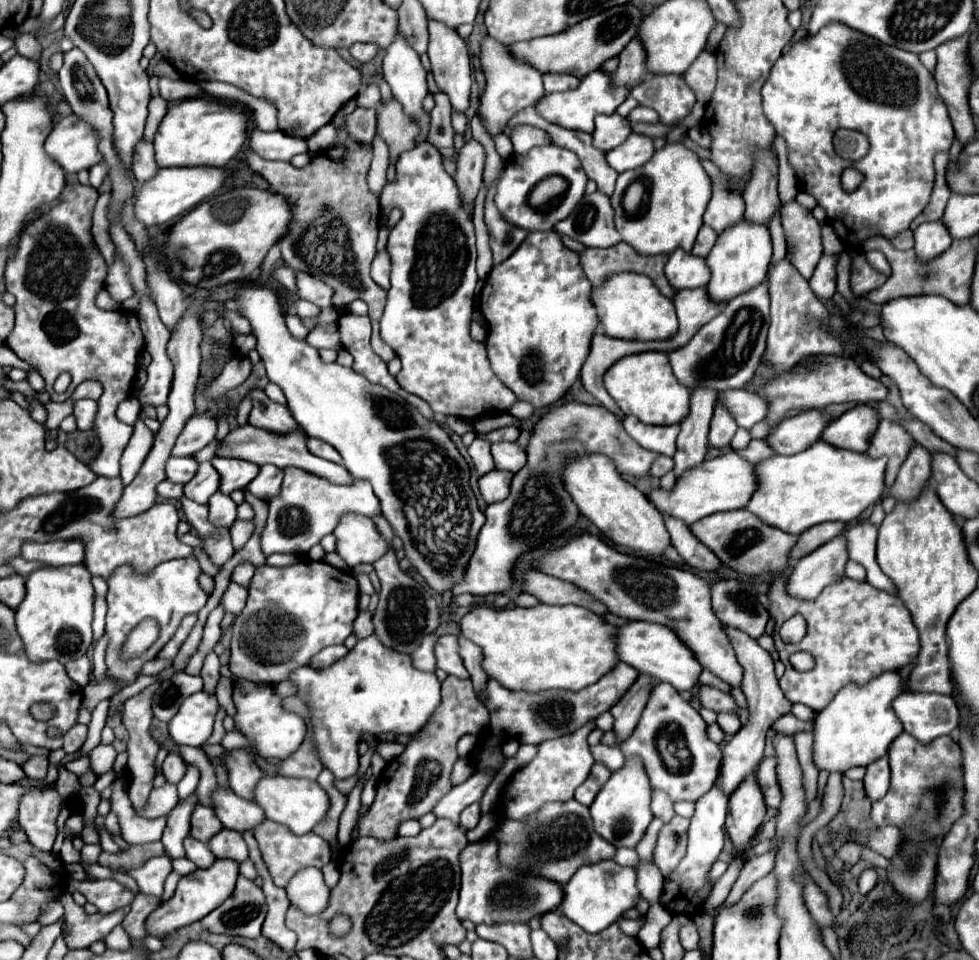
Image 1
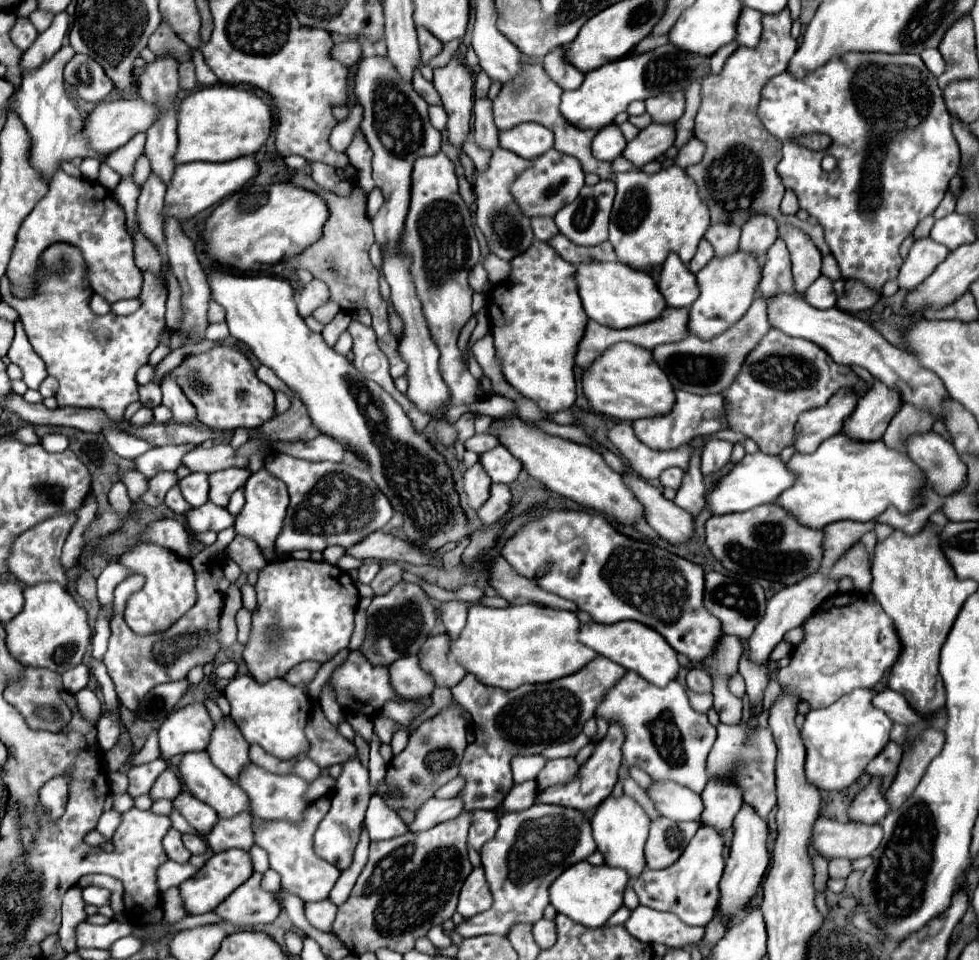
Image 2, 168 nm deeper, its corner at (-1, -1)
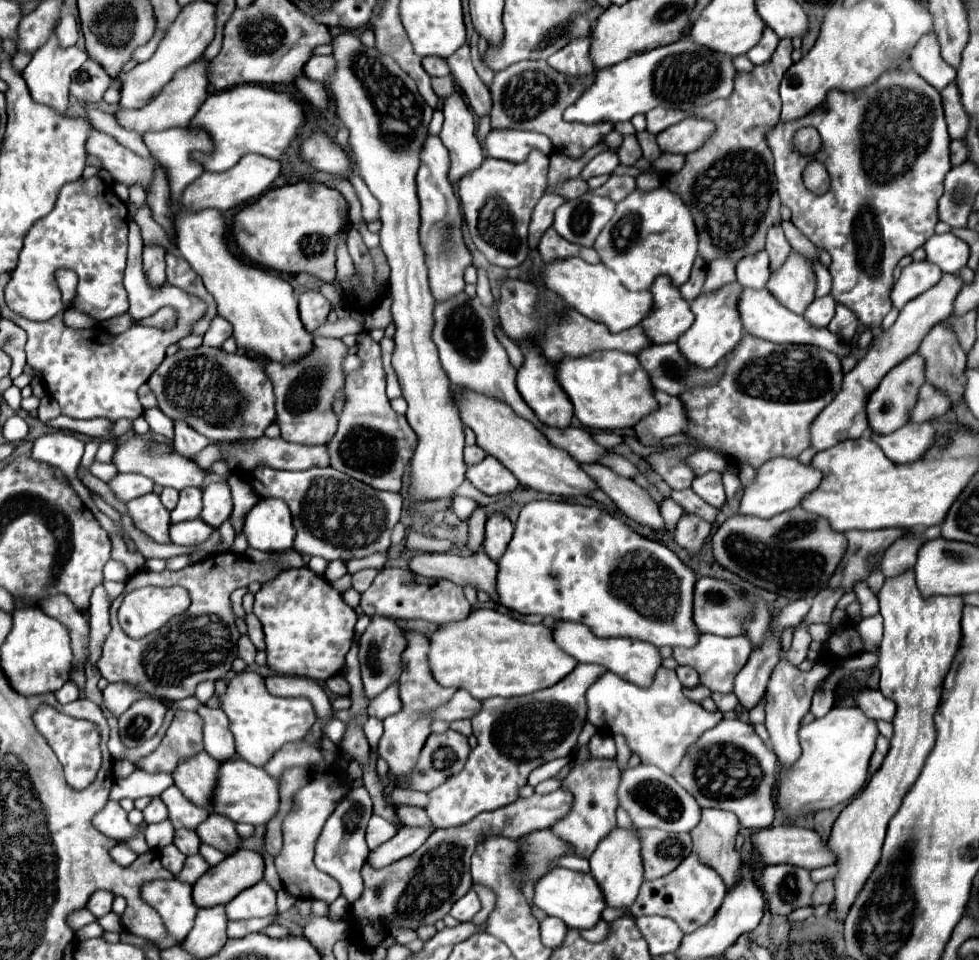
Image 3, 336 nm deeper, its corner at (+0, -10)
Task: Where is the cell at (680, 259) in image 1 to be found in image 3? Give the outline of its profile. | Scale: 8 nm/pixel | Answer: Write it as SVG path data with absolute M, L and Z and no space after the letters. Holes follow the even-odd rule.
M658 277L650 289L652 293L652 309L646 319L642 319L642 327L652 345L658 343L674 343L680 335L684 335L694 323L694 315L690 311L688 301L682 299L680 291L672 287L668 277Z

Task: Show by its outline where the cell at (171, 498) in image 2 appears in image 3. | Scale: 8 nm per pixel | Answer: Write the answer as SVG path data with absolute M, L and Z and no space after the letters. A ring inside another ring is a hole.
M168 487L168 489L162 491L160 499L162 499L162 505L164 505L168 511L172 511L172 509L176 507L176 503L178 503L178 491L174 491L174 489Z

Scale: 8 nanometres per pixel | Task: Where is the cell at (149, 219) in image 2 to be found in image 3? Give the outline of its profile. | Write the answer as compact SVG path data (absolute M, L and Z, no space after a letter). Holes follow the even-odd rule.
M144 247L144 273L150 287L158 289L166 285L166 267L164 267L164 249L162 247Z

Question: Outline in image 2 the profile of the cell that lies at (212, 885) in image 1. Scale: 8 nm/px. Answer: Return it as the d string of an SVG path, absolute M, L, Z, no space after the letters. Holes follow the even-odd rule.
M225 850L223 854L213 854L205 866L187 882L183 882L179 886L181 892L181 900L183 900L183 908L189 916L195 914L205 914L215 910L215 906L219 906L235 888L239 888L249 876L253 874L253 866L251 866L251 858L249 852L243 850Z

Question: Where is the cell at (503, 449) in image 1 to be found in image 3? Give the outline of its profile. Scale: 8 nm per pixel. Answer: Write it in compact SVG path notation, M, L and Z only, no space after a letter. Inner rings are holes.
M490 455L482 463L468 467L466 479L484 495L498 495L518 487L514 475L510 475L510 471L506 471L506 467L502 467L502 463Z

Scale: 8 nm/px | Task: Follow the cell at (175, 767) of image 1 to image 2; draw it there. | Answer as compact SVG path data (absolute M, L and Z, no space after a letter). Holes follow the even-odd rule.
M167 768L167 770L155 780L155 784L153 784L153 788L151 788L151 798L153 798L153 800L159 800L159 798L169 798L169 800L173 800L173 798L177 798L177 796L181 794L181 788L183 788L183 784L181 784L177 772L175 772L173 768Z

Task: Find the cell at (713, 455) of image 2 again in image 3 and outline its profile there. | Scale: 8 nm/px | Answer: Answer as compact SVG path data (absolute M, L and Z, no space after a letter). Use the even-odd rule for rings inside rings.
M710 471L706 475L700 475L692 483L692 491L702 497L712 507L722 507L726 503L724 487L722 487L722 475L718 471Z

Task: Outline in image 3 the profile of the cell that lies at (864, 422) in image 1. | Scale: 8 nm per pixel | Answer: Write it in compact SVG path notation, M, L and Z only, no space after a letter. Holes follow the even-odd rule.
M912 353L902 363L898 363L894 369L890 369L884 379L880 381L878 389L868 399L868 421L870 429L874 433L892 433L898 427L906 425L910 419L910 413L918 401L918 391L924 385L924 359L918 353Z

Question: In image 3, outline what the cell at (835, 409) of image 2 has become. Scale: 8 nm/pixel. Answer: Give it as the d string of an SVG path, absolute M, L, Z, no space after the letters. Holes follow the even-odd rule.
M944 275L944 279L934 285L930 291L922 293L920 297L912 299L910 303L906 303L906 307L900 311L896 323L888 329L882 331L872 347L868 349L868 353L858 361L858 365L844 375L844 385L842 391L834 397L834 401L816 417L816 421L812 423L812 445L822 451L822 449L830 449L840 441L846 439L858 439L864 435L864 431L868 429L868 417L866 417L866 401L870 397L870 393L878 387L878 383L882 381L882 377L896 367L900 361L904 361L908 355L916 353L920 347L920 341L924 339L924 335L942 319L946 319L952 313L952 303L958 295L958 291L962 289L962 279L958 275Z

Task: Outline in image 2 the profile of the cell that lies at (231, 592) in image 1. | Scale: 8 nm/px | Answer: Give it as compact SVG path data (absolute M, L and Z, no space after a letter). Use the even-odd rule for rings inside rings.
M241 608L237 614L235 614L235 622L237 622L237 640L241 644L247 642L247 636L249 636L249 630L251 630L251 610L247 608Z

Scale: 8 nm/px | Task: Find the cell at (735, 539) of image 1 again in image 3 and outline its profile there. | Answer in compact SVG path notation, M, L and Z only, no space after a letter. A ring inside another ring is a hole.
M796 507L794 511L784 511L770 519L754 515L730 517L714 533L712 547L716 561L724 569L740 575L752 585L788 599L804 599L828 587L830 577L846 553L848 541L844 533L830 527L828 519Z

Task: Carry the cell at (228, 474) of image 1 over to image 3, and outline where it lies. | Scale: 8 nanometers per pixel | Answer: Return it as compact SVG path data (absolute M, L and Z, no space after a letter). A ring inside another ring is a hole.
M212 483L204 489L204 509L200 513L200 519L218 529L232 513L232 495L228 483Z

